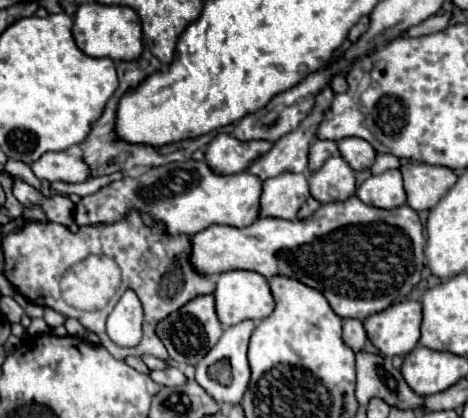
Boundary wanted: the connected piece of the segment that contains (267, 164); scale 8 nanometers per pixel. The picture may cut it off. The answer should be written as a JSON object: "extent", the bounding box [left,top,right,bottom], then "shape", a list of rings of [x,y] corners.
{"extent":[248,86,334,180],"shape":[[[330,86],[324,88],[324,92],[318,94],[316,98],[316,108],[312,110],[312,114],[306,116],[294,132],[282,136],[268,154],[252,162],[248,168],[250,174],[258,174],[258,178],[262,180],[274,178],[284,172],[294,172],[294,174],[304,172],[306,174],[310,142],[314,140],[314,132],[320,120],[324,118],[324,112],[328,110],[332,98],[334,98],[334,92],[330,90]]]}

